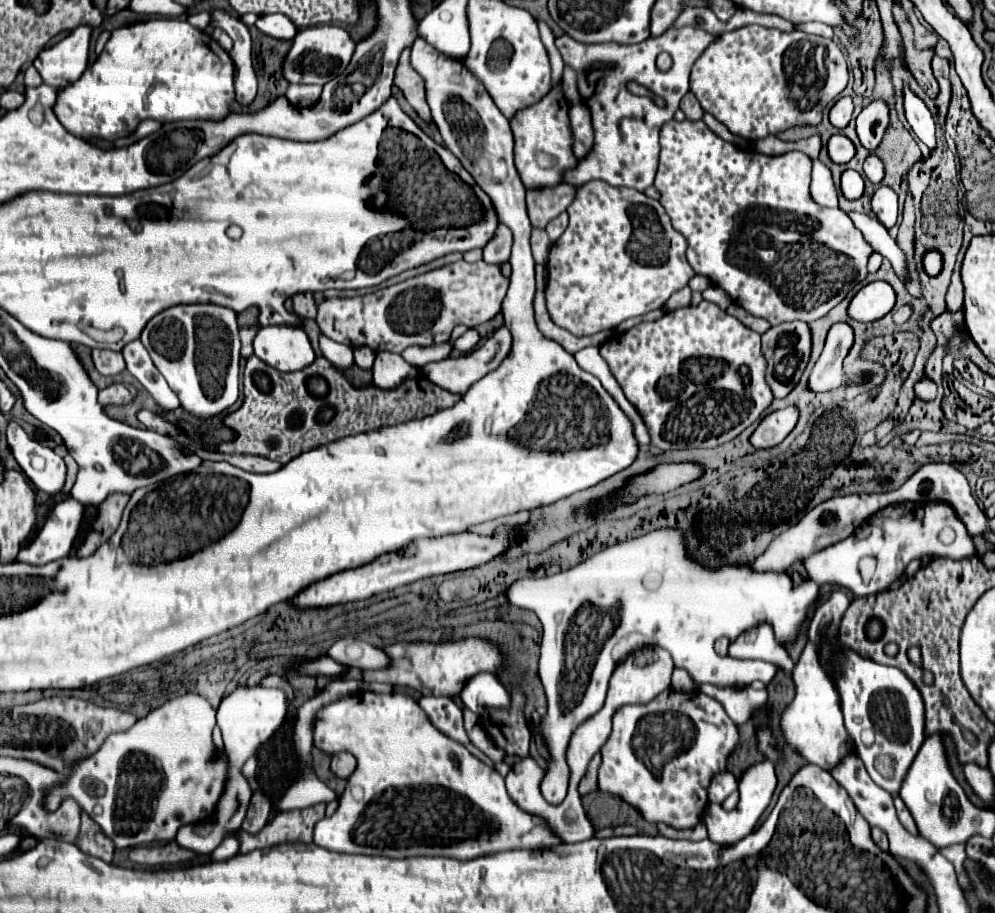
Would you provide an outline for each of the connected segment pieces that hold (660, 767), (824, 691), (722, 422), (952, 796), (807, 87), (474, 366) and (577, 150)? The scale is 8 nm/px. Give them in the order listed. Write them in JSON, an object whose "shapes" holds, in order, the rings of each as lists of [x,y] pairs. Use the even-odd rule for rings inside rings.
{"shapes":[[[[699,689],[689,693],[659,693],[651,703],[627,705],[615,711],[613,731],[601,747],[603,761],[599,767],[599,789],[619,795],[623,801],[633,805],[649,823],[667,823],[675,829],[693,829],[703,821],[705,809],[709,805],[707,787],[713,775],[727,769],[727,759],[737,743],[737,725],[727,719],[727,713],[723,707],[719,707],[719,703],[715,703],[715,699],[703,695]]],[[[805,645],[801,659],[795,665],[793,681],[795,681],[795,697],[781,713],[779,719],[781,735],[787,741],[787,745],[795,749],[803,759],[831,771],[843,759],[843,755],[853,747],[853,741],[843,725],[835,683],[821,667],[813,645]]],[[[701,301],[697,307],[683,307],[665,313],[653,323],[641,323],[627,333],[605,341],[601,345],[601,355],[609,363],[625,397],[647,423],[653,447],[663,451],[717,447],[755,423],[773,401],[773,393],[765,381],[765,359],[761,355],[759,337],[759,333],[721,311],[715,303]]],[[[941,733],[929,735],[925,739],[923,747],[919,749],[919,753],[903,781],[899,797],[903,799],[907,809],[913,813],[919,833],[937,847],[969,841],[973,835],[979,835],[979,807],[975,807],[967,799],[963,787],[957,783],[957,779],[949,767],[949,759],[947,759],[947,751],[945,751]]],[[[747,25],[715,37],[691,69],[691,93],[699,99],[701,107],[727,125],[733,135],[749,141],[777,135],[789,127],[819,125],[825,105],[829,105],[847,87],[847,81],[847,61],[835,41],[799,31],[785,33],[759,25]]],[[[499,327],[495,331],[495,335],[491,339],[487,339],[487,343],[477,349],[471,355],[463,355],[463,357],[447,357],[443,361],[435,361],[435,363],[427,363],[425,367],[421,367],[421,373],[431,379],[433,383],[437,383],[439,387],[453,391],[453,393],[465,393],[475,381],[479,381],[483,375],[487,375],[489,371],[497,369],[501,365],[501,361],[507,357],[507,353],[511,351],[511,333],[507,327]]],[[[583,103],[573,105],[569,109],[571,119],[571,133],[573,133],[573,153],[577,159],[583,159],[587,151],[593,147],[593,127],[589,111]]]]}

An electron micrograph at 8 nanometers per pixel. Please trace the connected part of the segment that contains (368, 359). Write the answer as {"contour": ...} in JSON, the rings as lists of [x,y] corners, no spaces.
{"contour":[[[355,347],[353,355],[355,355],[355,363],[361,369],[371,369],[373,367],[373,361],[375,361],[375,351],[373,349],[369,349],[369,347]]]}

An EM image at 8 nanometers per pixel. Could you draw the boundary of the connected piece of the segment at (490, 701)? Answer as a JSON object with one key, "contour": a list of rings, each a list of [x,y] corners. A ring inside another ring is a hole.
{"contour":[[[479,673],[463,685],[461,701],[465,707],[469,707],[473,713],[480,715],[486,707],[507,707],[509,705],[509,693],[499,683],[495,675]]]}

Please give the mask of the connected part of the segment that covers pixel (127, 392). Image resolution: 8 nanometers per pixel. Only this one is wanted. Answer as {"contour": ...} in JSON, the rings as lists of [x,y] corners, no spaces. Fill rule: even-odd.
{"contour":[[[113,383],[99,393],[101,405],[111,405],[111,403],[113,405],[125,405],[125,403],[131,403],[135,397],[137,397],[137,389],[123,385],[123,383]]]}

